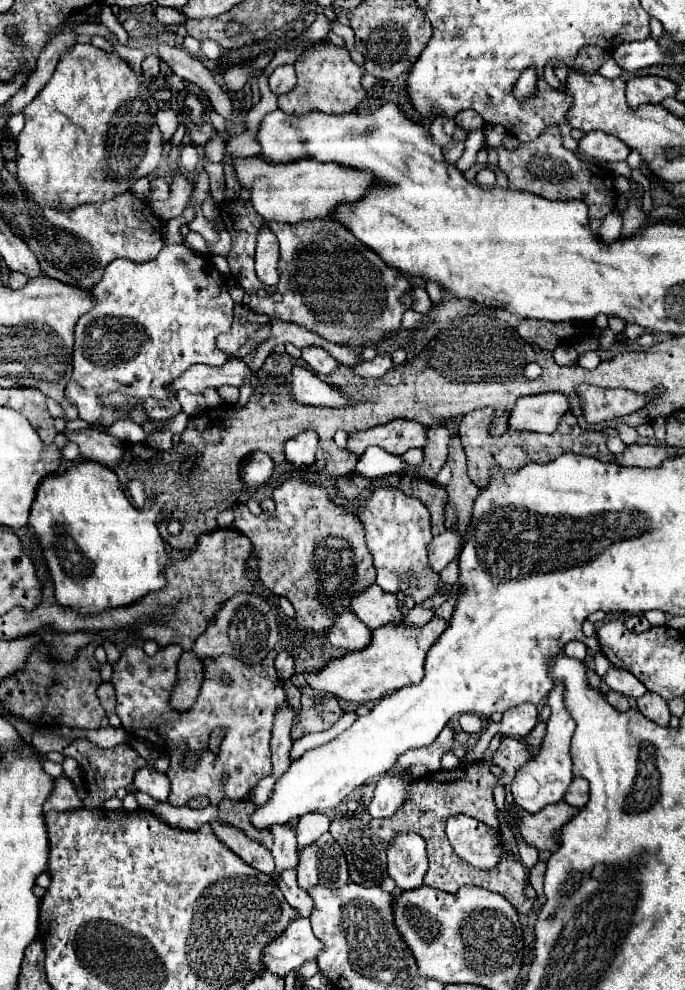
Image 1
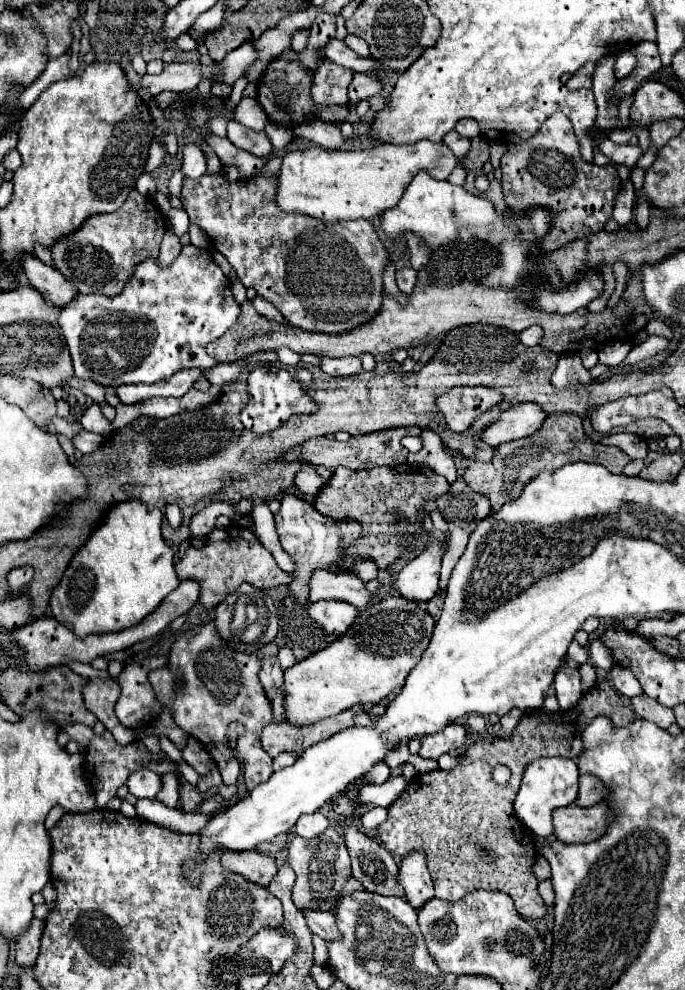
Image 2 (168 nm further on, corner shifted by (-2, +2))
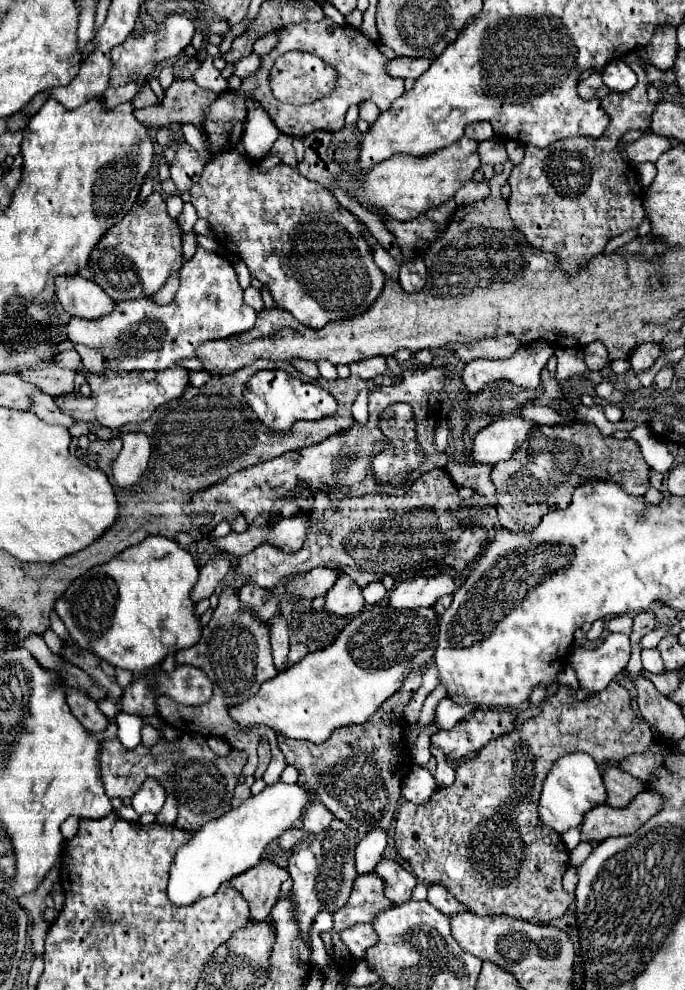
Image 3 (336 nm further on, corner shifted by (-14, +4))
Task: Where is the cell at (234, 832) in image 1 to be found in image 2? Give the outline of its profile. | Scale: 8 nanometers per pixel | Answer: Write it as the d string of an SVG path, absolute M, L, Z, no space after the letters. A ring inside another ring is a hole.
M258 851L252 853L220 853L220 863L224 869L242 875L244 879L266 887L278 873L272 857L264 857Z

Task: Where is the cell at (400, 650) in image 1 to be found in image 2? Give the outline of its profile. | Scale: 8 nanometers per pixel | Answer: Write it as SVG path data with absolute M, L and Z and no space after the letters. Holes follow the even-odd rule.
M402 597L382 599L360 611L352 627L326 649L284 671L284 717L296 727L314 725L354 705L376 705L402 687L428 647L434 619Z

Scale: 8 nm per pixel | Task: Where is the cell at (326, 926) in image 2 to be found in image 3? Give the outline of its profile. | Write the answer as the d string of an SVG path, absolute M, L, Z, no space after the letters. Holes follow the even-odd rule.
M358 923L356 927L350 927L348 931L342 931L340 933L340 939L342 943L350 949L350 953L356 957L356 959L362 959L366 949L372 947L376 943L376 933L374 929L370 927L370 923Z

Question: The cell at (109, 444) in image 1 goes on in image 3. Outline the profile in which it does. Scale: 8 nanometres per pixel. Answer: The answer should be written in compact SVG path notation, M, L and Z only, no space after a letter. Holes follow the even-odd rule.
M34 393L32 395L32 407L30 411L34 411L40 419L44 419L50 425L62 425L62 427L72 427L76 421L66 415L64 411L60 411L54 403L54 399L46 393Z

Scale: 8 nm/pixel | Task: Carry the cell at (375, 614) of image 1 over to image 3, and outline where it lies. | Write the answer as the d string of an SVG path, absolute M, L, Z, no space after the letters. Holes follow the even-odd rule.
M314 567L304 575L296 575L290 577L286 583L286 589L292 595L300 595L306 599L314 599L314 597L324 597L326 591L336 583L340 571L338 569L326 569L326 567Z

